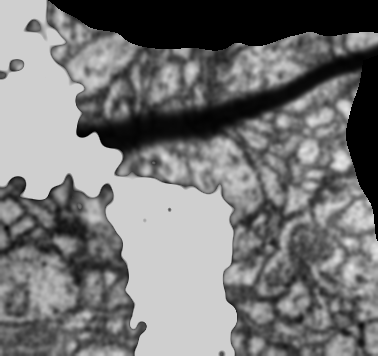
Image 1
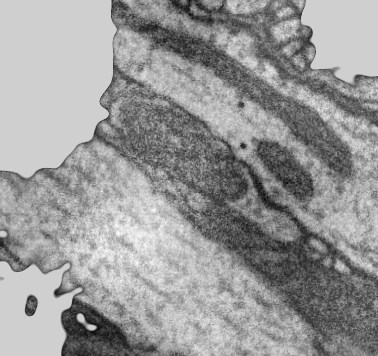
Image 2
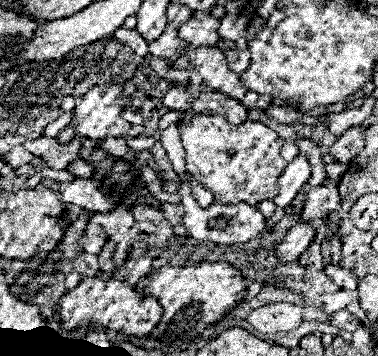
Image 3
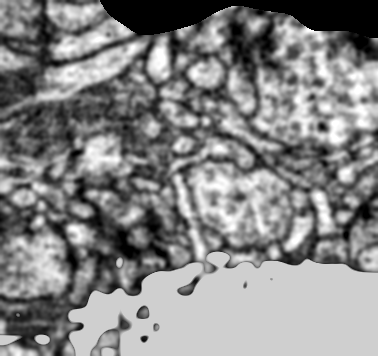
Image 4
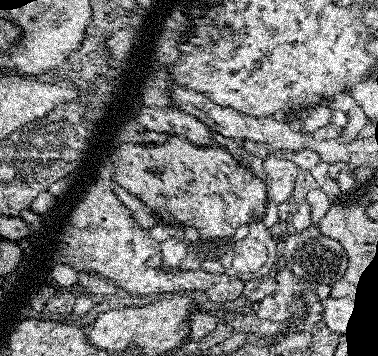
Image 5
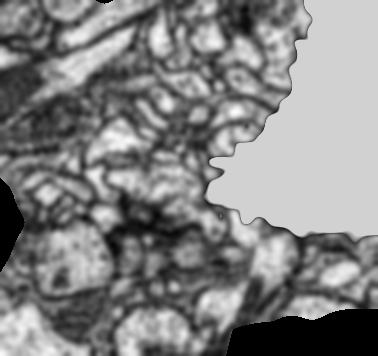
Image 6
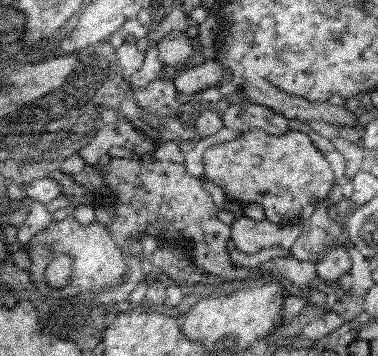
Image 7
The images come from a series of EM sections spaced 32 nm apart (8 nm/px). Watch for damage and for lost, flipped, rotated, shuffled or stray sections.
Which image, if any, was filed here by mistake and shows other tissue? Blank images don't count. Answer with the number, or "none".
2

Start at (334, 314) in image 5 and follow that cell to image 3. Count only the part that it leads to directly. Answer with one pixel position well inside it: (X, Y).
(373, 296)

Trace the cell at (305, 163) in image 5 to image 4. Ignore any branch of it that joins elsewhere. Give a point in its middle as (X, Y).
(346, 173)

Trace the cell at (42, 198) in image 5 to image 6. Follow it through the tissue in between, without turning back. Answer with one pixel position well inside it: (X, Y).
(74, 168)

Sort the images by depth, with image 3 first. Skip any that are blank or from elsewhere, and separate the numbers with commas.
3, 4, 6, 1, 7, 5

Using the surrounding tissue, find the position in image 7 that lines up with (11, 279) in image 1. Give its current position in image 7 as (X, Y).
(52, 252)

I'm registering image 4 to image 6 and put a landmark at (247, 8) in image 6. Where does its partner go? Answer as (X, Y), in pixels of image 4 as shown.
(248, 49)

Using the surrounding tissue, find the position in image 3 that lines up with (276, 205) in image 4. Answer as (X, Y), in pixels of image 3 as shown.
(269, 160)

